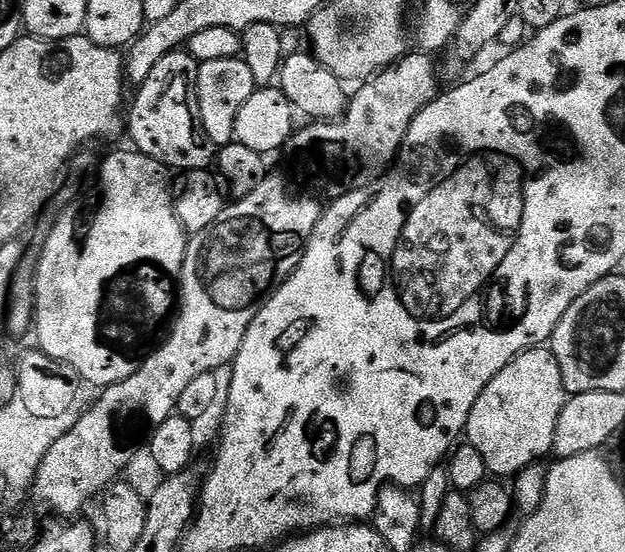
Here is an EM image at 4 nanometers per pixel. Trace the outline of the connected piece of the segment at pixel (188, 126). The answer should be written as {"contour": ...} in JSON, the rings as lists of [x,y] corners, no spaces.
{"contour":[[[188,49],[172,50],[155,68],[151,76],[136,87],[133,107],[127,110],[127,134],[138,154],[159,160],[170,171],[205,172],[215,162],[215,150],[205,135],[203,120],[199,116],[197,95],[197,67]]]}

